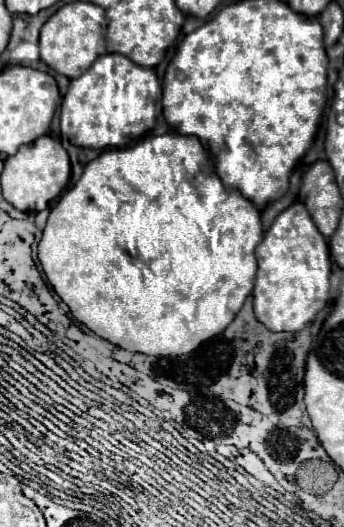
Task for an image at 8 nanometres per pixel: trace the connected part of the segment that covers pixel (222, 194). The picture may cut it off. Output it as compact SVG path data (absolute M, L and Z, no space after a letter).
M161 134L161 136L145 136L125 148L109 148L85 166L79 182L59 198L59 202L49 214L43 238L39 242L39 262L47 276L47 282L69 306L73 318L85 324L97 336L129 352L141 352L151 356L181 356L193 352L201 342L221 334L233 322L235 314L241 310L245 298L253 290L257 272L255 246L261 242L261 238L263 228L259 220L259 210L245 196L241 196L241 192L233 194L231 190L225 190L219 176L215 174L211 158L207 156L197 136Z

